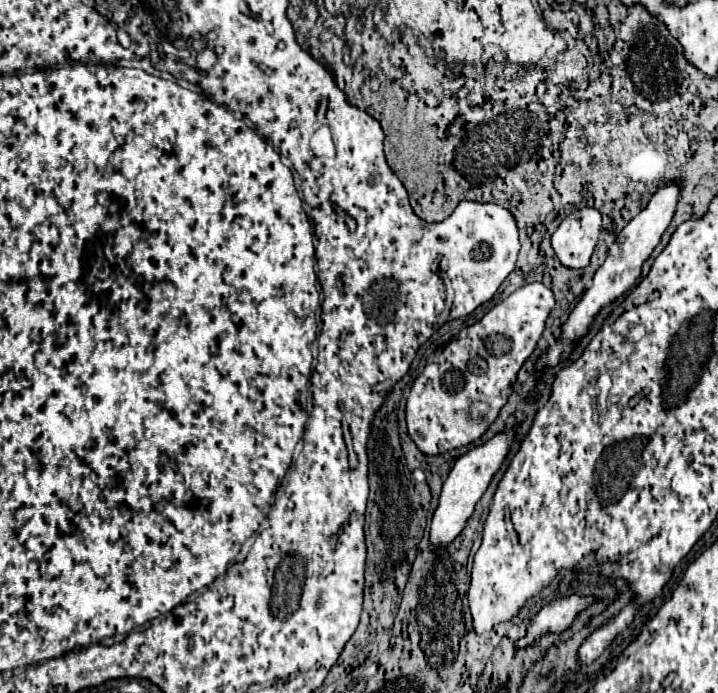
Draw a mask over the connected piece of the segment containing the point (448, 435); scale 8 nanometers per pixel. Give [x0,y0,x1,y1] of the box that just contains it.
[406,283,554,455]

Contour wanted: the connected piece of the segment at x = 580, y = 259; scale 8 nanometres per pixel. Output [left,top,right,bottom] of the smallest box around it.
[552,207,600,269]

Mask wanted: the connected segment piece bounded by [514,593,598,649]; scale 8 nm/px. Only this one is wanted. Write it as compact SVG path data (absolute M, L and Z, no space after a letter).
M578 593L550 601L534 615L534 619L530 621L530 625L526 629L526 635L520 637L518 641L514 641L514 647L526 649L526 647L532 647L534 643L538 643L540 637L544 637L548 633L560 635L574 623L574 619L580 611L588 609L596 601L598 599L594 595L578 595Z

